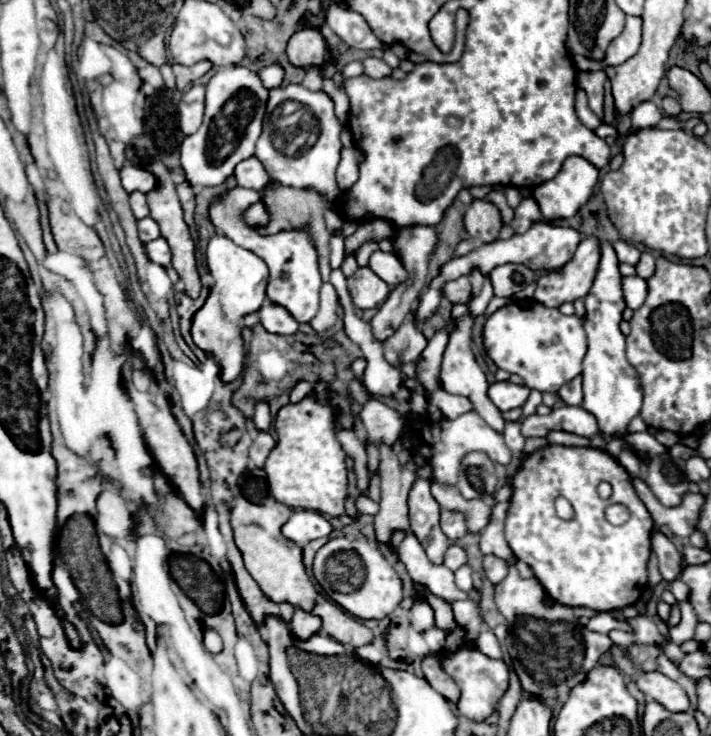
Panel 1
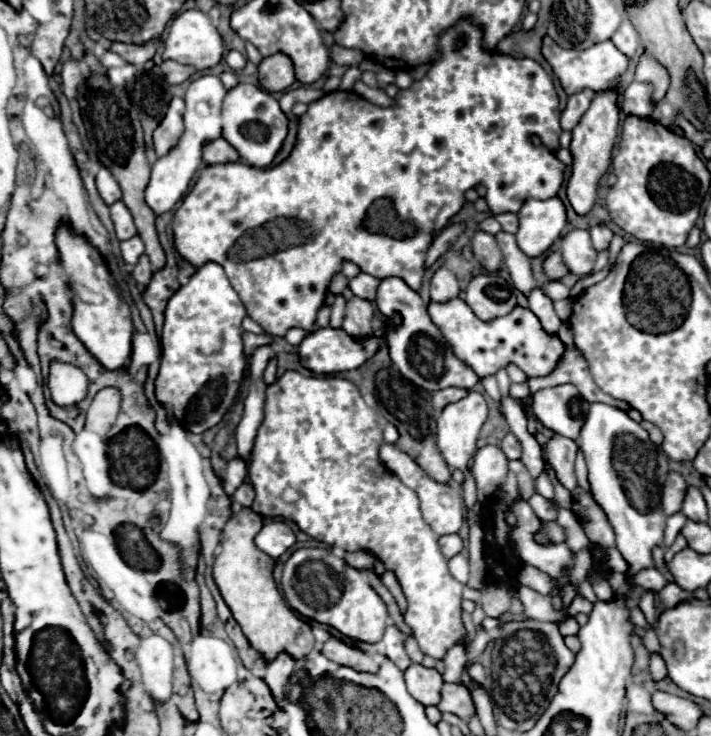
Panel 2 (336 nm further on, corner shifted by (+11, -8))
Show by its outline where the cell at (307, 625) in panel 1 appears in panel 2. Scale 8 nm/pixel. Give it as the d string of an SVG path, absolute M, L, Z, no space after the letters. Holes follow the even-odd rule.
M279 653L273 661L267 663L267 673L265 673L265 683L269 685L269 689L273 691L275 701L283 707L287 703L285 697L285 685L293 673L295 667L295 659L289 657L289 653Z

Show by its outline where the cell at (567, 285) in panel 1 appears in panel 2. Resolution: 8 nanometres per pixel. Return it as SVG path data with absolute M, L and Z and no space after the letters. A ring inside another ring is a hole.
M575 229L561 239L561 255L573 275L579 275L579 277L589 275L593 271L593 265L599 253L601 252L598 252L597 256L597 251L591 245L589 231Z

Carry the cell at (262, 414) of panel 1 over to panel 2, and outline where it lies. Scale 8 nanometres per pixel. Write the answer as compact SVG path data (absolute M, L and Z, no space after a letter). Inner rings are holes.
M241 457L231 459L229 467L227 467L227 475L223 479L225 491L231 495L245 481L245 477L247 477L247 463L245 463L245 459L241 459Z

